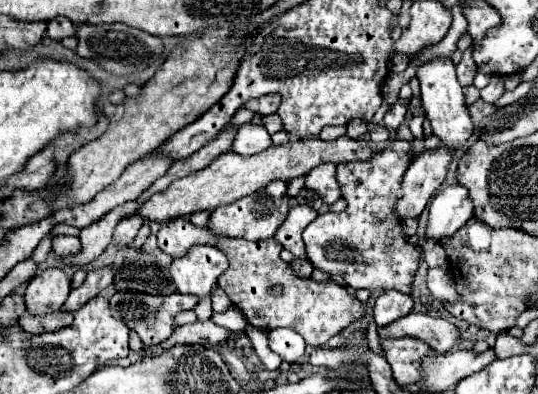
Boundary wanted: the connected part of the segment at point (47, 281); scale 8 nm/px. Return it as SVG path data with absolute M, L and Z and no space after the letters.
M48 267L28 283L24 303L32 315L46 315L62 309L68 293L68 275L60 267Z

